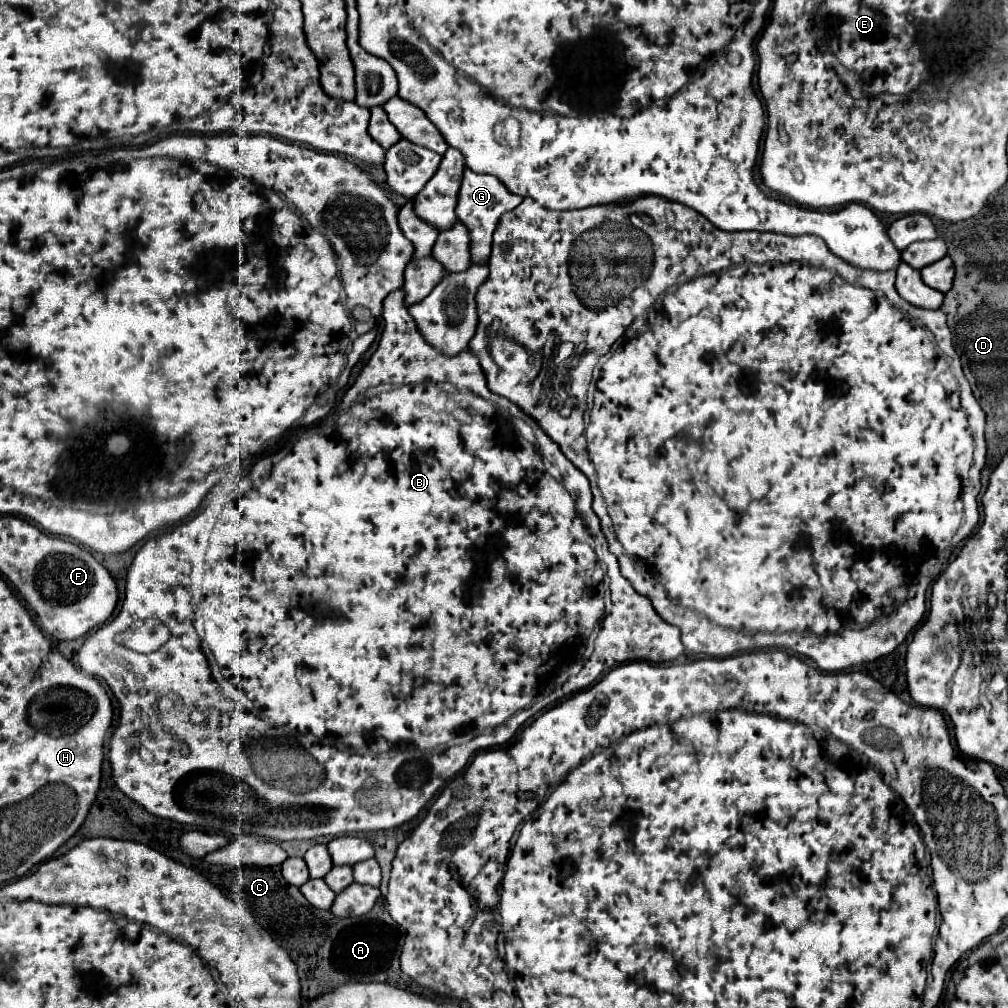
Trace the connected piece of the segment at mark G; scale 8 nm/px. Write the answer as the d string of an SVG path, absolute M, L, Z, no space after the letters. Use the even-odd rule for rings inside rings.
M465 171L463 173L463 181L461 181L461 189L459 189L459 197L457 197L457 219L467 227L469 231L469 251L471 251L471 259L473 263L485 263L491 251L491 239L493 239L493 231L501 219L503 213L515 209L523 199L509 193L505 189L505 185L493 177L493 175L479 175L473 171Z

